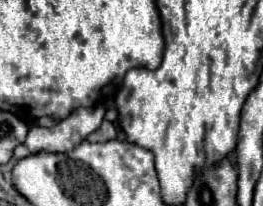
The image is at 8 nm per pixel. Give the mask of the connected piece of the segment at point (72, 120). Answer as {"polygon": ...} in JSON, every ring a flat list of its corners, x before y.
{"polygon":[[95,106,95,108,79,108,77,112,73,112,53,128,43,128,31,122,25,146,29,148,29,152,73,150,79,142,83,142,91,132,99,128,103,116,105,116,105,108]]}

